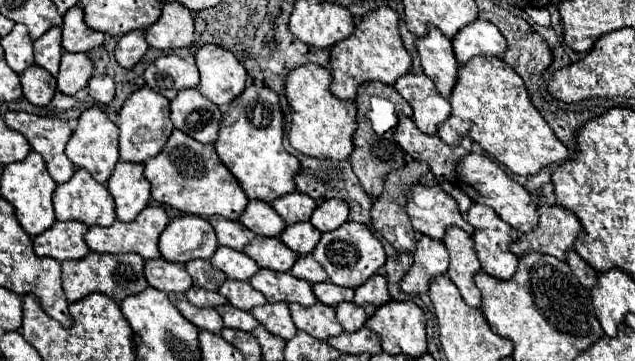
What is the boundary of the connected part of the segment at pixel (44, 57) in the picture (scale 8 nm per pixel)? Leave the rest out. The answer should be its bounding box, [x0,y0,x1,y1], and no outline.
[34,27,64,75]

